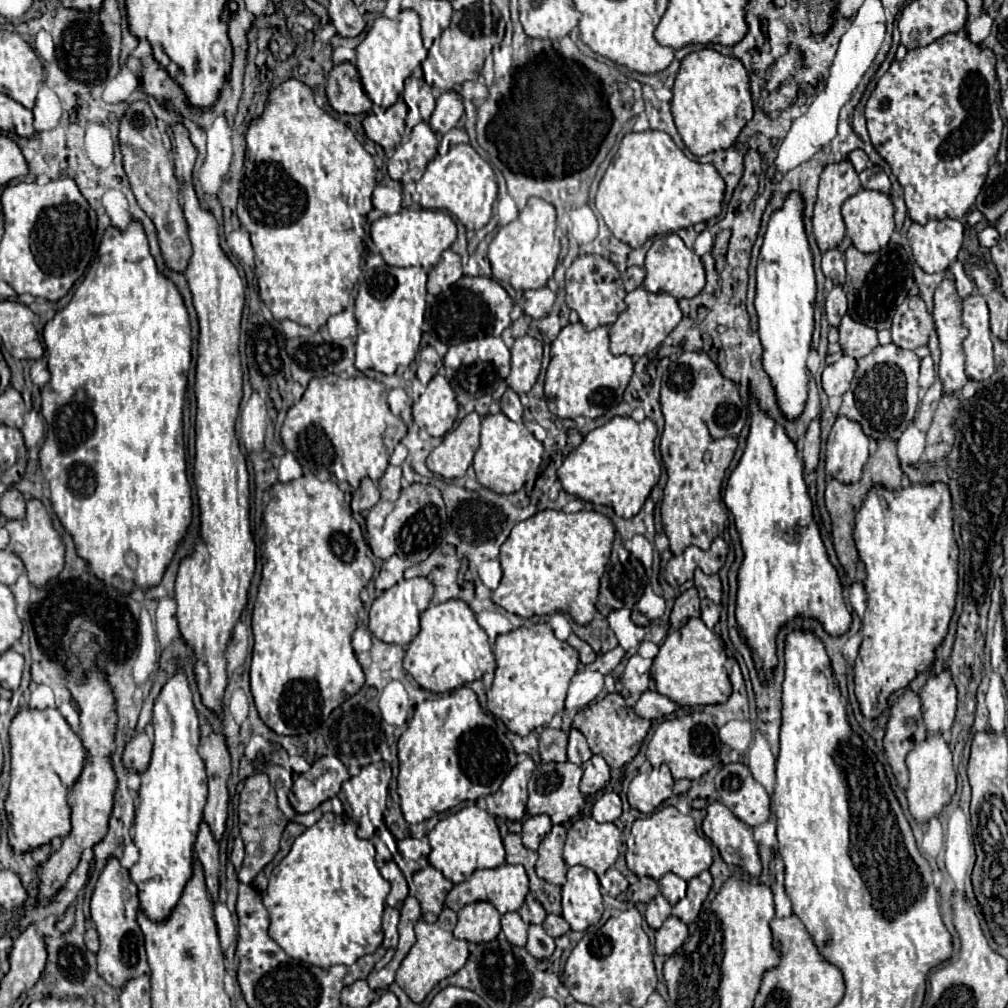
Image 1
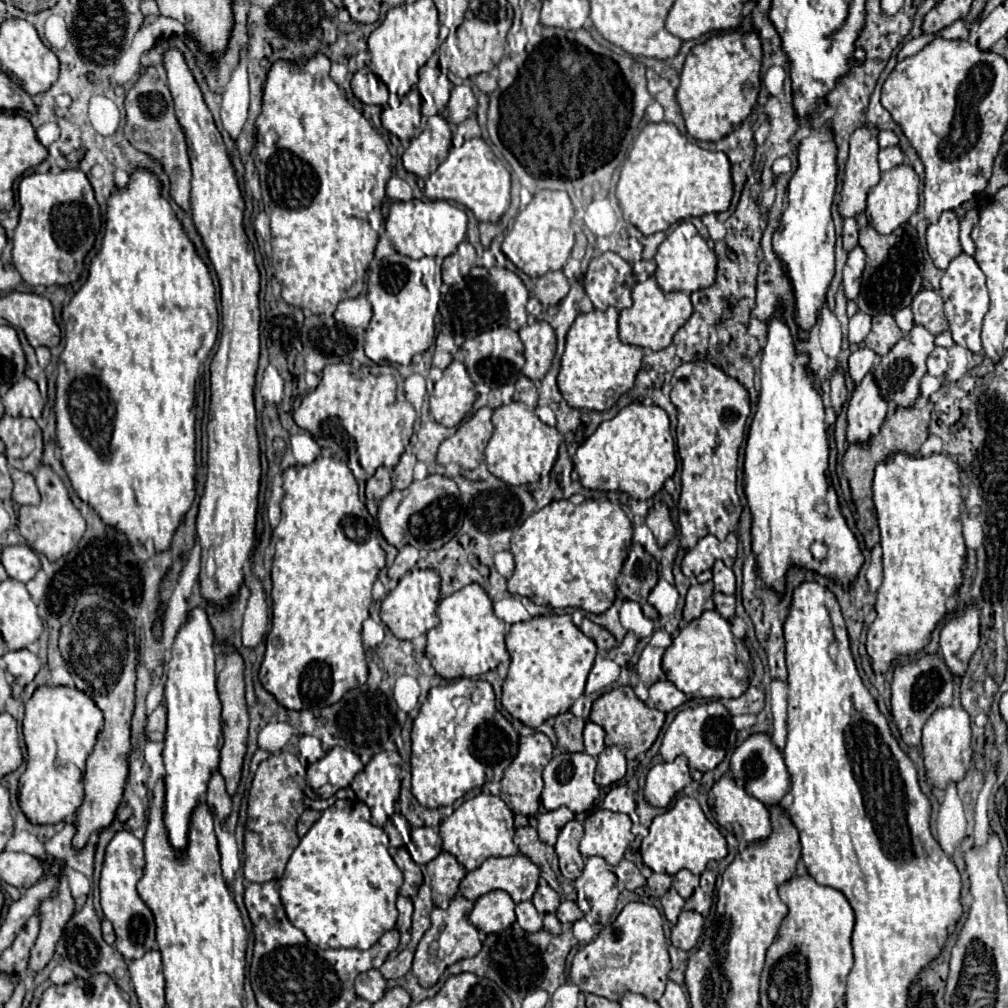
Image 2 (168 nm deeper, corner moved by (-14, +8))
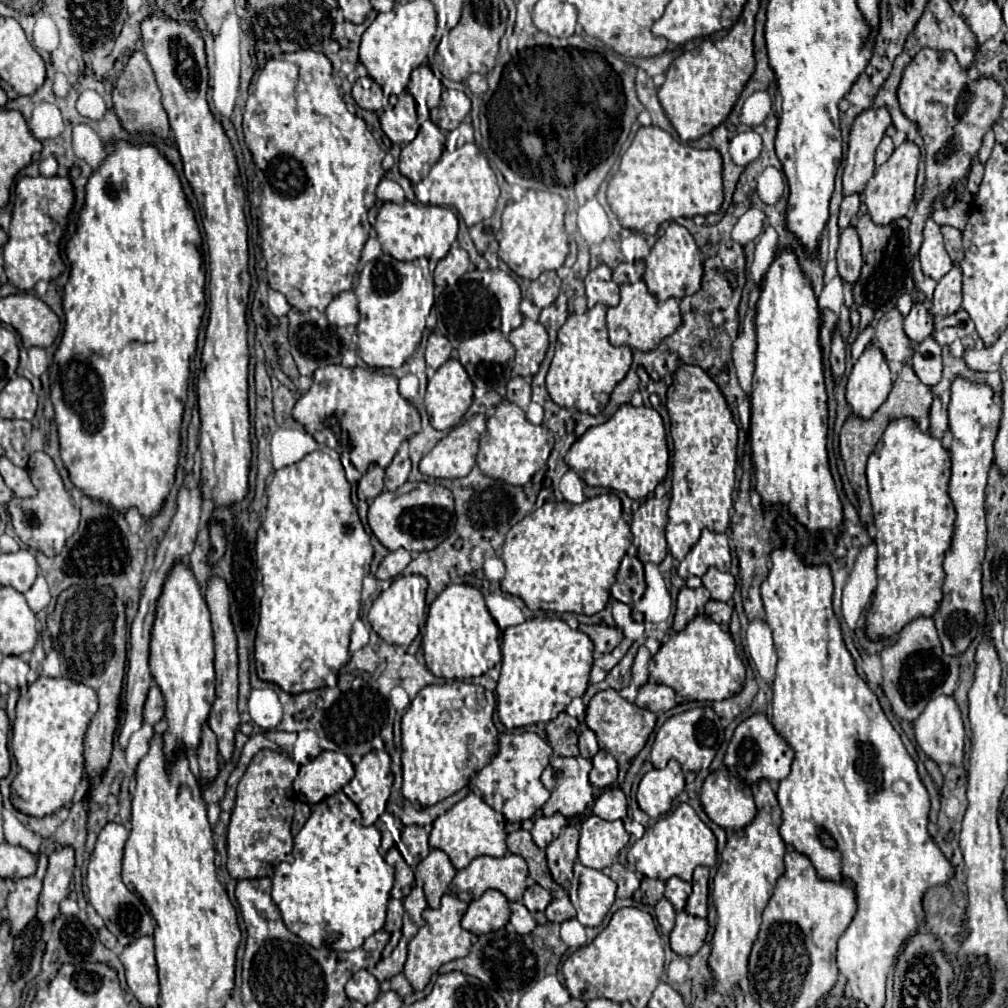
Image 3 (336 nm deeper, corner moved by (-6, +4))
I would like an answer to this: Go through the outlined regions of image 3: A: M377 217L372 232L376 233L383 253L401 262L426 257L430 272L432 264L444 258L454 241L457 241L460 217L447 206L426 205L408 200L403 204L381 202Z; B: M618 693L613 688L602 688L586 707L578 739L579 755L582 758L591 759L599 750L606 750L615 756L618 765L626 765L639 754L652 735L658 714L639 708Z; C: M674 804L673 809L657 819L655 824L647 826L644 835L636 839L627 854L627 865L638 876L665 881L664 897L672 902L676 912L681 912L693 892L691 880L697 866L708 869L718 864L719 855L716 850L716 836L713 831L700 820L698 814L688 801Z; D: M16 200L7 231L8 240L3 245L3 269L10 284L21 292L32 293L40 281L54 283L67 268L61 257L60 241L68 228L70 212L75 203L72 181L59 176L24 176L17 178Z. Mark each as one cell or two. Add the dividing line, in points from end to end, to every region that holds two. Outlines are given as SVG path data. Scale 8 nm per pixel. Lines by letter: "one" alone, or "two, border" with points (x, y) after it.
A: one
B: two, border (583, 724), (595, 735), (599, 749)
C: two, border (664, 880), (671, 875), (677, 875), (690, 883)
D: one

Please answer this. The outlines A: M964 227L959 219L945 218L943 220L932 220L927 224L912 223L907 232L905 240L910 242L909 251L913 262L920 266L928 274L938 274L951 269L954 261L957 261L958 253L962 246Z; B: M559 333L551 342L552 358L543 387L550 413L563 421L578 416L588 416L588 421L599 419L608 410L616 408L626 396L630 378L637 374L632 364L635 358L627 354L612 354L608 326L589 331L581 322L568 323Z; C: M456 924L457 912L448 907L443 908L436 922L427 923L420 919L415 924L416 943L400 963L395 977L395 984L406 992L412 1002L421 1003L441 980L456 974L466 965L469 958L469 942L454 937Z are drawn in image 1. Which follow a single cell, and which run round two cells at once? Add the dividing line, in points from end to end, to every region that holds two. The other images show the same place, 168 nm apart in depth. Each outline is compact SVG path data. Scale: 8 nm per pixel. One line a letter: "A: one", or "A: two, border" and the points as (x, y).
A: one
B: one
C: one

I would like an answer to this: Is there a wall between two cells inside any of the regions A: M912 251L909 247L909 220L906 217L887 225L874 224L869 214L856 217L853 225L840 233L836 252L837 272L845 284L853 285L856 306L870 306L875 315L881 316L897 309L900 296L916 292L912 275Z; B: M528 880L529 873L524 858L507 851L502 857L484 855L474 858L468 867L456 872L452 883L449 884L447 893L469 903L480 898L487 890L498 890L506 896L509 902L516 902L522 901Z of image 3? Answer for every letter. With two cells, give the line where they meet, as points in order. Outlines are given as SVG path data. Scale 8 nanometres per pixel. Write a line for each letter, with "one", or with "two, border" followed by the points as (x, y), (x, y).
A: two, border (853, 225), (860, 242), (862, 258), (859, 276), (853, 284)
B: one

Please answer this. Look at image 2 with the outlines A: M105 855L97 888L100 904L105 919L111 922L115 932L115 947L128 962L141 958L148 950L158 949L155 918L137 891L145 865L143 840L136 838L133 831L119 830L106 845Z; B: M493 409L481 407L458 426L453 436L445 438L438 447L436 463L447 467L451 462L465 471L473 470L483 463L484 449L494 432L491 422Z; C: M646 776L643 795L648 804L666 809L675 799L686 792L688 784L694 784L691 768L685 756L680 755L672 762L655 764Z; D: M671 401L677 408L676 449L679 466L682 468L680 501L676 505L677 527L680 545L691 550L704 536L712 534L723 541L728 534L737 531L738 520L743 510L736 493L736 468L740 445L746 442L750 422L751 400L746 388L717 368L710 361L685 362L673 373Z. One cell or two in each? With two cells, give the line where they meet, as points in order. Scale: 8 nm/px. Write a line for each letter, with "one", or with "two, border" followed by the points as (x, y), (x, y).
A: one
B: one
C: one
D: one

